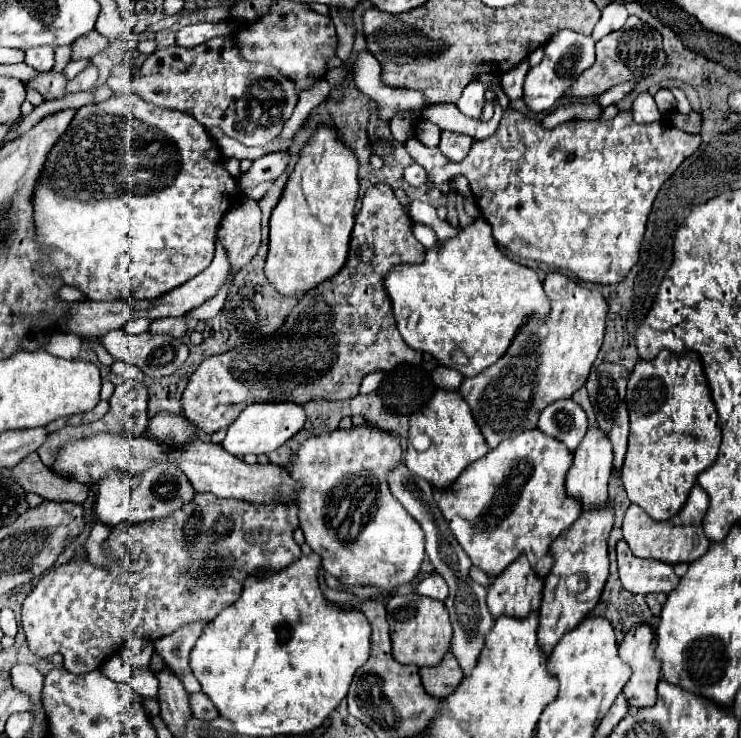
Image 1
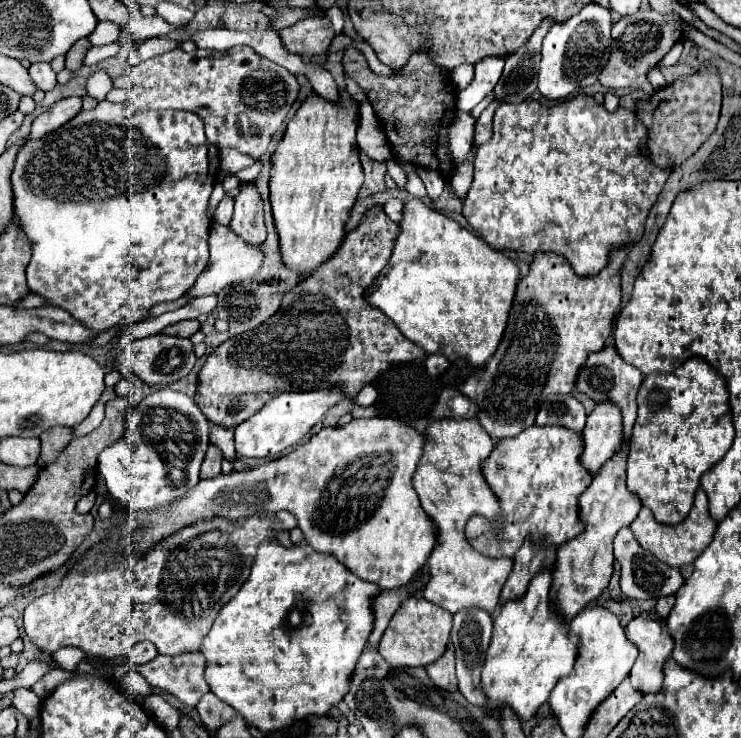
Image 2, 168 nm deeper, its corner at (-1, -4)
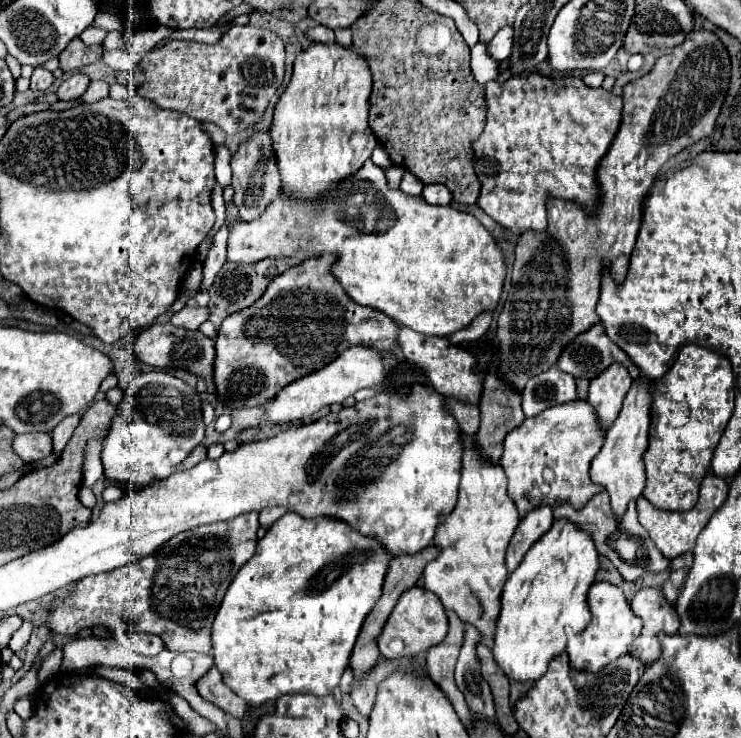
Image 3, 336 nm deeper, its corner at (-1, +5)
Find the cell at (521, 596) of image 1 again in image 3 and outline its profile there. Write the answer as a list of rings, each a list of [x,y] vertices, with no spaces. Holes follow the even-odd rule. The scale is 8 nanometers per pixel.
[[[537,507],[535,511],[527,513],[527,517],[519,523],[507,549],[507,571],[509,573],[513,573],[515,567],[519,567],[519,563],[523,561],[531,545],[539,541],[551,527],[553,527],[551,507]]]

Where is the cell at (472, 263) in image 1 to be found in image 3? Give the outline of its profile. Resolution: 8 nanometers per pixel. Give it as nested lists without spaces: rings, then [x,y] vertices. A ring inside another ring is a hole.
[[[367,159],[367,163],[363,163],[363,167],[341,183],[323,203],[305,205],[295,199],[287,203],[285,195],[279,195],[257,221],[239,221],[229,229],[229,263],[257,263],[267,257],[293,255],[295,251],[337,253],[339,261],[335,263],[333,275],[339,283],[343,281],[343,289],[355,303],[379,309],[399,325],[435,337],[447,337],[459,329],[467,329],[473,319],[485,311],[493,313],[501,299],[507,273],[503,251],[473,215],[449,205],[429,205],[421,195],[389,189],[383,169],[371,159]]]

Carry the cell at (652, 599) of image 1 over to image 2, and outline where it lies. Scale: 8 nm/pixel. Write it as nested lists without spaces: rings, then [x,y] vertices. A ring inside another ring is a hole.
[[[673,594],[671,596],[665,596],[665,598],[659,598],[657,600],[657,606],[655,606],[655,612],[659,614],[659,618],[661,616],[667,618],[669,612],[671,612],[671,608],[673,608],[673,604],[675,604],[675,596]]]

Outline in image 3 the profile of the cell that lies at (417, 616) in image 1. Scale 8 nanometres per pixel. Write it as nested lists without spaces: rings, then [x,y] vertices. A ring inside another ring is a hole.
[[[411,587],[399,597],[393,613],[389,615],[385,629],[379,637],[379,651],[387,659],[421,655],[427,653],[427,649],[439,645],[445,639],[445,635],[447,635],[447,611],[441,599],[423,587]]]

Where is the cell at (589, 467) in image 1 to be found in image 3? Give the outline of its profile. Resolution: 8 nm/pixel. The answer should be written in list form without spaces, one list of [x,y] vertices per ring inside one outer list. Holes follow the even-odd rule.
[[[613,363],[607,373],[603,371],[603,375],[591,381],[589,403],[595,409],[595,415],[599,417],[599,427],[603,431],[609,429],[617,419],[631,385],[631,377],[627,375],[627,371],[623,371],[623,367],[619,367],[619,363]]]

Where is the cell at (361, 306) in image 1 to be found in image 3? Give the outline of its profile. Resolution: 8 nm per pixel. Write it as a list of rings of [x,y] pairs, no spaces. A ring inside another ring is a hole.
[[[335,253],[311,257],[291,269],[287,269],[283,275],[275,277],[273,283],[267,287],[263,299],[255,303],[249,309],[243,309],[235,315],[229,315],[225,323],[219,329],[219,335],[215,339],[215,363],[213,363],[213,375],[215,375],[215,389],[217,389],[217,401],[225,405],[233,405],[237,409],[243,407],[259,407],[271,401],[279,389],[283,389],[287,383],[293,383],[295,379],[301,379],[313,371],[319,371],[319,367],[329,365],[337,359],[347,347],[363,345],[367,349],[375,349],[379,353],[397,353],[399,351],[399,325],[383,315],[377,309],[361,307],[357,305],[343,289],[337,277],[333,275],[333,265],[337,261]]]

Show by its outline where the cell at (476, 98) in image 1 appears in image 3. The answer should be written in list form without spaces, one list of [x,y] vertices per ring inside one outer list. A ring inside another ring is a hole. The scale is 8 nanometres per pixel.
[[[503,27],[487,43],[489,57],[493,57],[495,61],[505,61],[511,55],[511,43],[513,43],[513,29],[511,27]]]

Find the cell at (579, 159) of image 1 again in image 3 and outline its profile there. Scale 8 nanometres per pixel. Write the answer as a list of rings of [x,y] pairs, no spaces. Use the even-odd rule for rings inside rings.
[[[531,73],[523,79],[507,79],[503,85],[489,81],[485,89],[487,123],[481,137],[475,141],[475,171],[481,181],[481,195],[477,205],[493,217],[501,227],[515,235],[525,231],[547,229],[547,201],[567,199],[577,203],[587,215],[595,215],[601,203],[601,191],[597,183],[597,169],[607,155],[615,131],[621,125],[623,99],[605,89],[591,89],[581,77],[565,75],[559,79],[547,79],[539,73]]]

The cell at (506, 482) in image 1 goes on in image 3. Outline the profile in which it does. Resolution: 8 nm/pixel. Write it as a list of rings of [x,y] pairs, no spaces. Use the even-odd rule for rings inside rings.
[[[581,399],[563,403],[563,407],[551,407],[509,431],[499,465],[509,479],[509,497],[515,501],[521,519],[541,505],[555,509],[561,503],[569,503],[573,509],[583,509],[601,491],[589,479],[589,465],[601,451],[603,439],[605,431],[599,429],[593,407]]]

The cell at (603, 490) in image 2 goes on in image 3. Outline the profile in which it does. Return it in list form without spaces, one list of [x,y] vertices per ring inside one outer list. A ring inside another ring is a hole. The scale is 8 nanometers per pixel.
[[[639,379],[639,383],[633,383],[629,389],[623,409],[615,423],[605,433],[605,443],[599,451],[599,455],[591,461],[591,481],[595,485],[601,485],[609,497],[611,497],[611,509],[613,515],[619,519],[625,511],[631,499],[639,499],[645,489],[645,467],[643,467],[643,451],[647,449],[647,431],[649,431],[649,381]]]

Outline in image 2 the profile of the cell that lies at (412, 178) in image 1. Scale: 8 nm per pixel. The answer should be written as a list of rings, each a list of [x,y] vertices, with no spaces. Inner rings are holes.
[[[419,168],[417,174],[421,176],[421,180],[423,180],[425,188],[427,188],[427,196],[429,196],[429,200],[435,202],[435,200],[441,196],[443,188],[445,188],[445,184],[443,184],[443,182],[445,182],[443,176],[439,176],[439,172],[427,172],[427,170],[423,170],[423,168]]]

